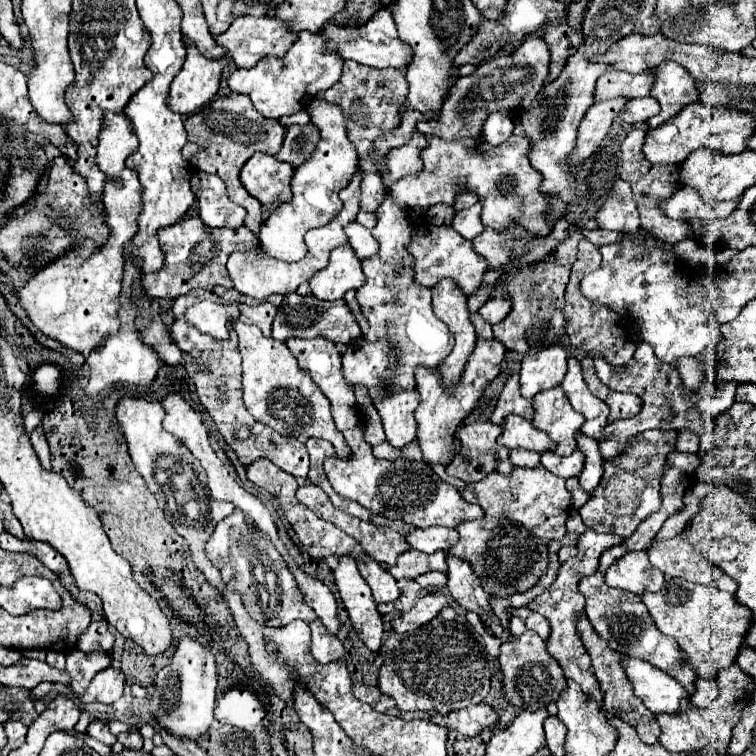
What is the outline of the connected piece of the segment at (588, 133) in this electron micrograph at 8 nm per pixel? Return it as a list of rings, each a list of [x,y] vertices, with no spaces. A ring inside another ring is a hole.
[[[615,97],[599,101],[587,111],[579,127],[579,147],[575,147],[575,159],[579,159],[579,165],[599,147],[599,143],[611,129],[615,115],[619,115],[627,103],[629,103],[627,97]]]

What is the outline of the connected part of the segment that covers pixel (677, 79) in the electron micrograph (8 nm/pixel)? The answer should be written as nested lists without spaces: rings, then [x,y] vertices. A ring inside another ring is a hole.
[[[667,61],[657,67],[657,81],[651,89],[651,97],[659,101],[661,111],[659,115],[645,121],[647,129],[667,123],[685,105],[699,101],[699,91],[695,89],[695,79],[689,75],[685,67],[681,67],[675,61]]]

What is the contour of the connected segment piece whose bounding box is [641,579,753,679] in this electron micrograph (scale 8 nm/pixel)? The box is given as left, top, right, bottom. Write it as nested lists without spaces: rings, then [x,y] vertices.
[[[681,579],[667,581],[667,587],[659,593],[645,593],[641,599],[647,605],[657,629],[663,635],[673,637],[687,653],[693,669],[699,677],[715,679],[717,673],[735,663],[747,629],[753,625],[753,611],[739,605],[735,595],[719,591],[701,583],[681,587]]]

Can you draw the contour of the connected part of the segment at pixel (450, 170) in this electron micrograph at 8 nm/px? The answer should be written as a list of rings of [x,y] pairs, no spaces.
[[[511,135],[499,147],[491,147],[483,137],[469,137],[459,141],[427,137],[427,141],[429,145],[421,151],[423,171],[415,177],[401,179],[395,183],[395,187],[391,187],[399,203],[411,209],[427,209],[437,203],[452,206],[459,191],[473,191],[483,203],[481,219],[485,227],[501,231],[505,225],[519,223],[529,231],[539,231],[539,235],[547,235],[551,231],[543,217],[547,199],[539,193],[541,175],[531,169],[527,159],[527,139]]]

